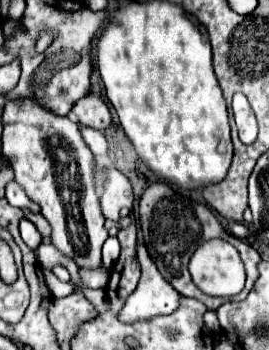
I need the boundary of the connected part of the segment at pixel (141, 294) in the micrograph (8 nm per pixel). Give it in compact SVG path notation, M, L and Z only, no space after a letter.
M144 257L144 271L136 291L126 299L124 309L120 311L120 319L142 321L154 315L170 315L180 305L180 293L160 275L154 261Z

